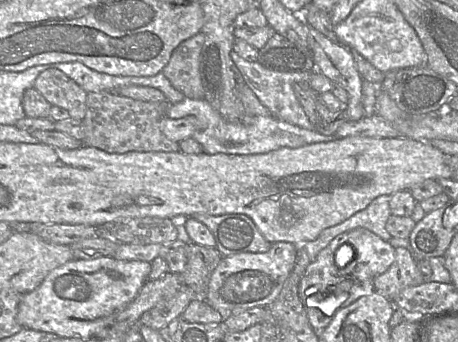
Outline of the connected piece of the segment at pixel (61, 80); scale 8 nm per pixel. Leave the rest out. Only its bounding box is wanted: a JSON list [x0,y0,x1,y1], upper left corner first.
[34,69,87,120]

